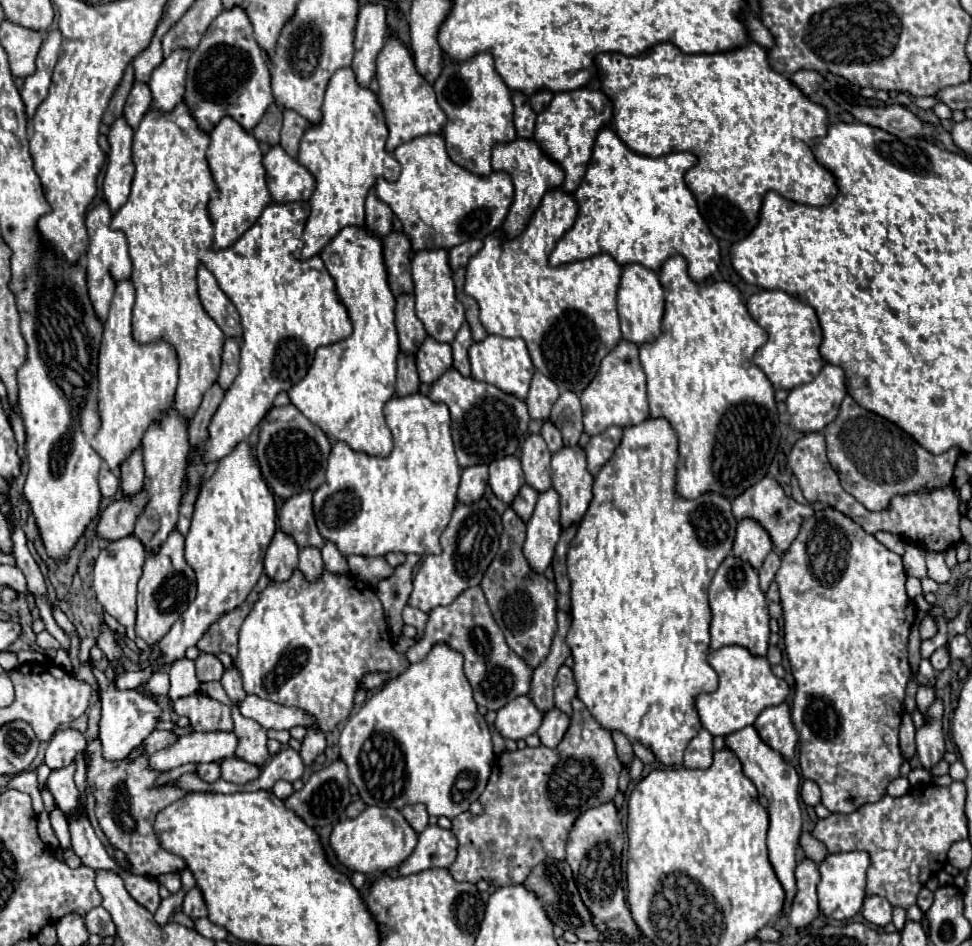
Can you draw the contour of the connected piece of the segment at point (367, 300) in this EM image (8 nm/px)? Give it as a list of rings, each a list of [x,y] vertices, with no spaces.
[[[345,227],[321,253],[325,269],[335,281],[335,291],[339,301],[343,301],[353,333],[345,341],[339,341],[329,347],[319,347],[315,353],[315,361],[309,367],[307,375],[295,383],[287,395],[289,401],[313,423],[327,433],[329,439],[347,443],[353,451],[361,451],[373,457],[387,457],[393,449],[391,431],[385,425],[383,407],[395,395],[395,373],[397,373],[397,355],[399,355],[399,341],[395,331],[395,297],[387,285],[387,273],[383,265],[383,249],[381,241],[373,237],[367,229],[359,227]]]

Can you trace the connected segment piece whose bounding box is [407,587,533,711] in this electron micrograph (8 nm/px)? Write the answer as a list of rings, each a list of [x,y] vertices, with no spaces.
[[[481,587],[465,589],[451,605],[433,609],[429,613],[429,623],[425,627],[423,639],[417,641],[407,651],[407,659],[411,663],[423,661],[423,657],[431,651],[431,645],[437,645],[437,643],[447,643],[451,645],[451,649],[463,655],[465,675],[473,687],[473,699],[477,705],[483,705],[491,711],[499,711],[503,705],[507,705],[515,697],[527,695],[531,687],[533,669],[519,655],[515,655],[505,643],[505,637],[489,611],[489,605]]]

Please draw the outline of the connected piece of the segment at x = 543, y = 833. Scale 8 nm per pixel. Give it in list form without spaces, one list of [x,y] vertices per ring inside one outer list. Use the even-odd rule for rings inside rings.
[[[575,697],[571,701],[573,717],[571,725],[563,737],[563,741],[555,747],[525,747],[517,751],[503,751],[491,771],[487,789],[479,797],[485,805],[483,815],[461,813],[453,819],[451,831],[457,837],[457,859],[449,865],[449,873],[455,881],[477,883],[485,879],[495,887],[503,885],[519,885],[531,873],[531,869],[541,863],[543,859],[565,859],[565,839],[571,831],[571,825],[595,805],[603,805],[613,801],[617,793],[617,779],[621,773],[621,763],[615,753],[615,745],[611,733],[601,729],[601,725],[591,717],[587,707]]]

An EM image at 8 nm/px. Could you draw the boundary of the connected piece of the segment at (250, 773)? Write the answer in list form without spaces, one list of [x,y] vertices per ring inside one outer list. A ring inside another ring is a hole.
[[[229,757],[229,759],[223,759],[219,761],[221,765],[221,779],[229,781],[229,783],[237,783],[237,785],[243,785],[255,777],[259,777],[261,769],[257,765],[251,765],[251,763],[245,763],[237,757]]]

